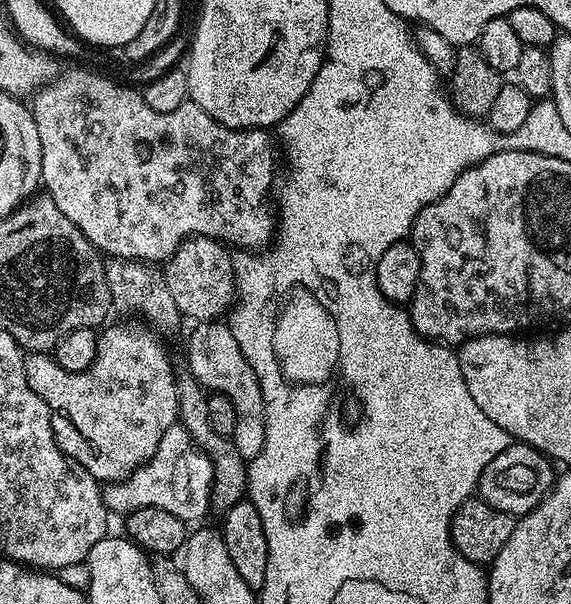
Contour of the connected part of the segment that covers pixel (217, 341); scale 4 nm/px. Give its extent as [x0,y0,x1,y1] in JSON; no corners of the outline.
[187,319,266,461]

